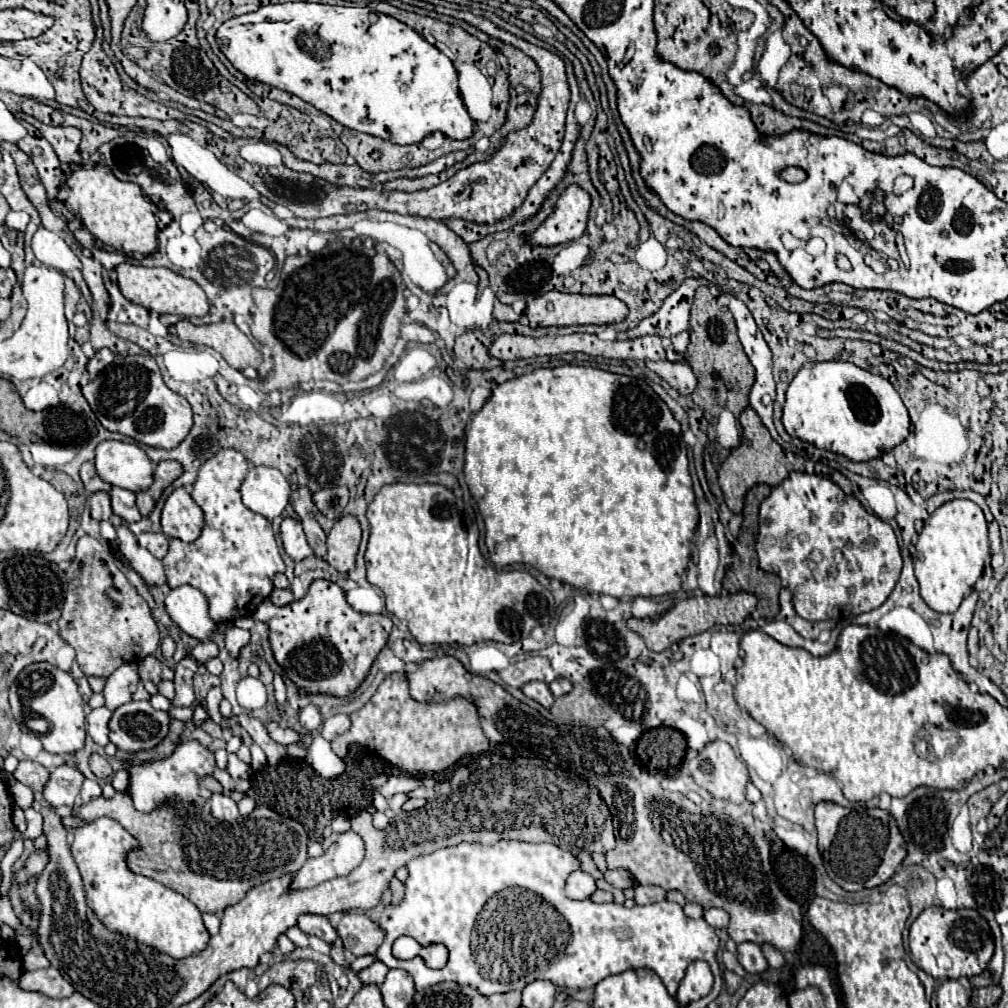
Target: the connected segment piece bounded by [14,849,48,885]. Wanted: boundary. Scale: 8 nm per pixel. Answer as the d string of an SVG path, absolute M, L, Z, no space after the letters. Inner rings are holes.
M36 849L36 851L26 859L24 867L14 873L14 881L16 881L18 885L24 885L24 883L28 883L32 877L38 877L46 865L48 865L48 849Z

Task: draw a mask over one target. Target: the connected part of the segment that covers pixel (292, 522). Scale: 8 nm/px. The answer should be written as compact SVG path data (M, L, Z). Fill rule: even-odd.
M286 517L280 525L280 537L284 543L284 551L294 559L294 561L302 561L304 557L310 557L314 551L306 541L306 535L302 531L302 525L298 519Z

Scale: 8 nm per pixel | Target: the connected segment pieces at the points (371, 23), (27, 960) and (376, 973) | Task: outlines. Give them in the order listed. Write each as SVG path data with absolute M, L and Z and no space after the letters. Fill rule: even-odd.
M278 3L260 7L254 13L232 17L216 31L216 43L226 59L248 79L256 79L288 91L338 123L388 139L398 145L422 141L432 131L442 131L450 139L472 135L472 119L460 99L456 69L452 61L414 29L398 19L372 13L366 7L322 5L322 3Z
M28 951L28 953L22 957L22 961L24 961L24 969L26 969L26 971L44 969L44 967L48 967L48 965L50 965L50 961L46 959L46 955L44 955L44 953L36 955L34 951Z
M376 961L376 963L372 963L370 967L362 969L362 971L358 973L358 977L360 977L360 981L366 983L366 985L368 985L368 983L376 983L376 985L380 985L380 983L384 981L386 973L388 973L388 967L386 967L384 963Z

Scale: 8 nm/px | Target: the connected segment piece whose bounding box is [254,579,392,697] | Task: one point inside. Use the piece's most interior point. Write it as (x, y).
(325, 646)

